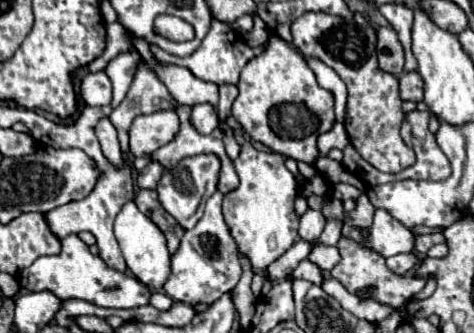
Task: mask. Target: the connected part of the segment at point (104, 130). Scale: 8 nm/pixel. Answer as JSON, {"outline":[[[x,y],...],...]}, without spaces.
{"outline":[[[101,119],[95,127],[95,133],[99,137],[101,149],[105,153],[105,157],[113,163],[113,165],[121,165],[123,163],[123,153],[119,147],[119,139],[117,139],[117,131],[115,127],[109,123],[109,119]]]}

